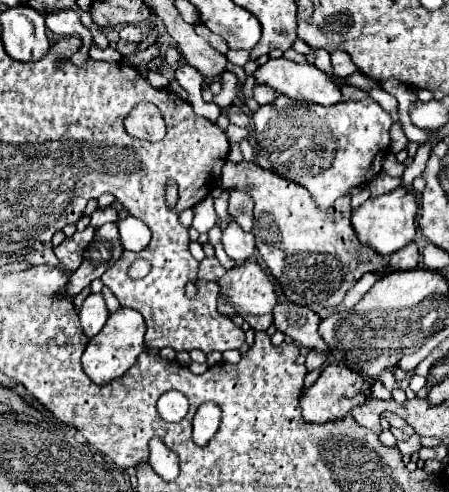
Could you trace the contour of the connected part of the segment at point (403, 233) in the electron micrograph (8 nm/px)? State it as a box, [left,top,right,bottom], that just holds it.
[352,187,418,257]

